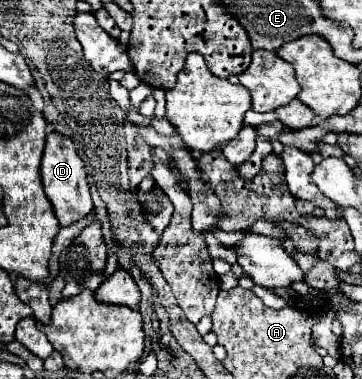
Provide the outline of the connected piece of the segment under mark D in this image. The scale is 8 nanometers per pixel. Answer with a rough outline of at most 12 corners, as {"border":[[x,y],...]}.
{"border":[[46,136],[42,184],[62,226],[92,210],[76,144]]}

